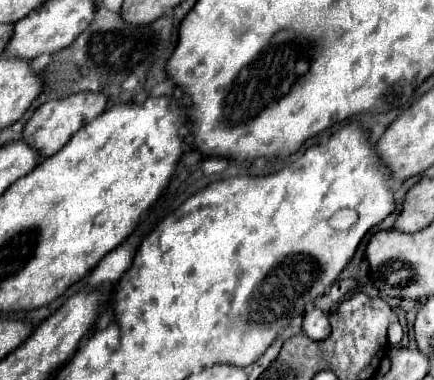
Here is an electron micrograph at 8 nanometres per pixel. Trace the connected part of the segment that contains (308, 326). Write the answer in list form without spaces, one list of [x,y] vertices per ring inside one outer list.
[[[308,308],[304,314],[302,330],[312,340],[326,340],[330,336],[330,320],[320,308]]]

